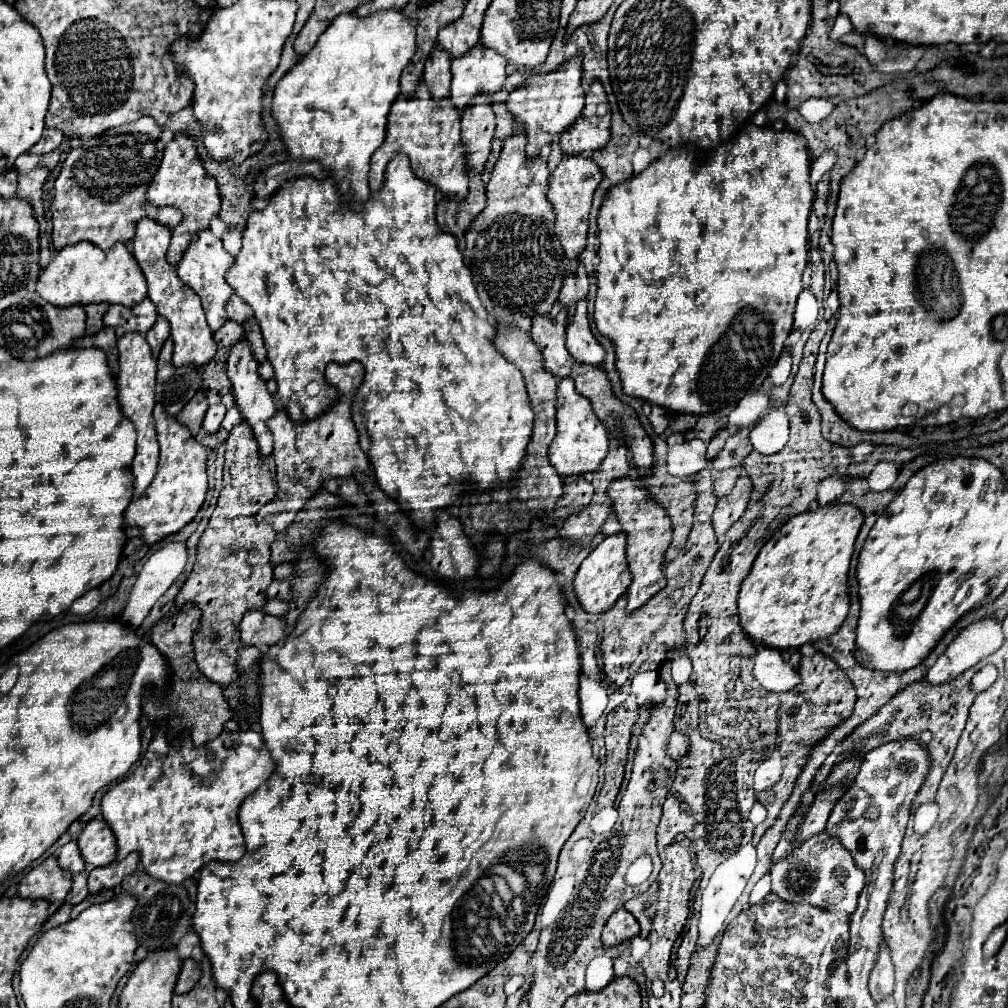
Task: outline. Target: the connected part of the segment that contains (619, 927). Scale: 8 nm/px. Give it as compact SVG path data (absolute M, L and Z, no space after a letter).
M621 908L605 924L601 940L605 946L617 946L617 944L621 944L621 942L625 942L637 934L639 934L639 922L635 920L635 916L631 912Z

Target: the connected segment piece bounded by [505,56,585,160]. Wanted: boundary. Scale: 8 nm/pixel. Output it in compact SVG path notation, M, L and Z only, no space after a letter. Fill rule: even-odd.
M575 56L571 60L567 60L567 64L551 74L547 74L547 82L545 84L531 84L531 86L523 86L511 92L509 100L505 102L509 114L515 118L515 122L525 130L525 138L527 138L527 146L529 148L529 160L541 150L541 146L547 146L553 142L555 134L565 132L581 114L581 108L585 104L583 98L583 90L581 90L581 56ZM513 94L527 94L525 100L513 100Z

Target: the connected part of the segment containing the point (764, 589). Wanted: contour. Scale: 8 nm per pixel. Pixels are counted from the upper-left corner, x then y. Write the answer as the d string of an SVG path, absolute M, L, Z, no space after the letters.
M825 504L817 510L797 514L769 538L761 548L749 576L743 580L737 606L743 630L763 646L775 648L799 648L807 642L817 642L833 636L849 610L849 588L847 574L853 556L855 538L861 528L861 510L849 504Z

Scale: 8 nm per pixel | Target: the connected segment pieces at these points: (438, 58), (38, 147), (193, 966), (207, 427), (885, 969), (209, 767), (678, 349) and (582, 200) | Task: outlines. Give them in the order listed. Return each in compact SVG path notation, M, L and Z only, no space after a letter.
M437 46L431 50L427 62L425 62L425 74L423 84L429 88L433 102L443 102L449 96L451 86L451 58L443 50L437 50Z
M45 128L45 132L43 132L43 138L29 150L31 154L47 154L47 152L53 152L55 148L59 148L61 146L61 142L63 142L63 132L59 132L59 130L49 130L49 128Z
M185 958L183 964L181 964L179 980L177 980L177 984L175 984L175 994L185 994L185 992L189 992L189 990L195 986L195 982L199 980L199 976L201 976L199 964L197 964L195 960L191 960L191 958Z
M211 404L207 408L207 414L205 414L205 420L203 420L203 430L205 432L217 432L223 418L225 418L225 412L227 408L223 404Z
M883 940L881 956L871 972L871 978L869 978L869 992L871 992L873 1000L879 1004L887 996L893 994L893 986L895 986L895 972L893 972L893 964L891 964L891 958L887 952L887 944Z
M247 730L247 732L221 732L217 740L211 740L211 742L207 742L207 746L199 746L199 748L195 748L195 746L189 744L189 742L181 742L181 744L187 744L187 748L185 748L185 746L179 746L179 750L173 750L171 754L161 754L161 752L145 754L143 760L139 762L139 766L137 766L125 780L121 780L119 784L115 784L115 786L103 796L103 800L101 800L101 804L103 804L103 806L101 806L103 818L105 818L105 822L109 824L109 828L113 830L113 834L115 834L115 838L117 838L117 858L121 860L121 858L125 858L125 856L131 854L131 852L139 852L139 856L141 856L141 866L143 866L143 870L145 870L149 876L161 878L163 882L173 882L173 884L181 884L183 880L191 878L195 872L199 872L199 870L201 870L207 862L211 862L211 860L219 860L219 862L237 862L237 860L245 854L245 836L243 836L241 826L239 826L239 820L237 820L239 806L241 806L243 798L245 798L247 794L251 794L253 790L257 790L257 788L273 774L273 770L275 770L275 762L273 762L273 758L271 758L271 754L269 754L269 750L267 750L267 746L265 746L261 734L257 734L257 732L253 732L253 730Z
M749 122L739 126L729 140L717 144L713 150L701 150L693 144L671 148L653 160L643 172L633 174L629 182L619 182L607 190L597 216L599 266L595 326L615 344L617 370L625 394L643 398L671 412L709 414L739 402L747 392L757 390L765 382L771 366L783 352L785 338L793 328L795 302L803 290L801 274L807 266L807 216L811 204L813 188L809 182L807 140L795 130L771 130L767 126L755 126Z
M565 156L559 166L553 170L549 176L549 192L547 198L553 204L555 210L555 234L565 248L565 254L569 260L577 260L585 248L585 238L587 238L587 218L589 218L589 208L591 208L591 198L601 182L601 170L591 162L589 158L583 156Z

